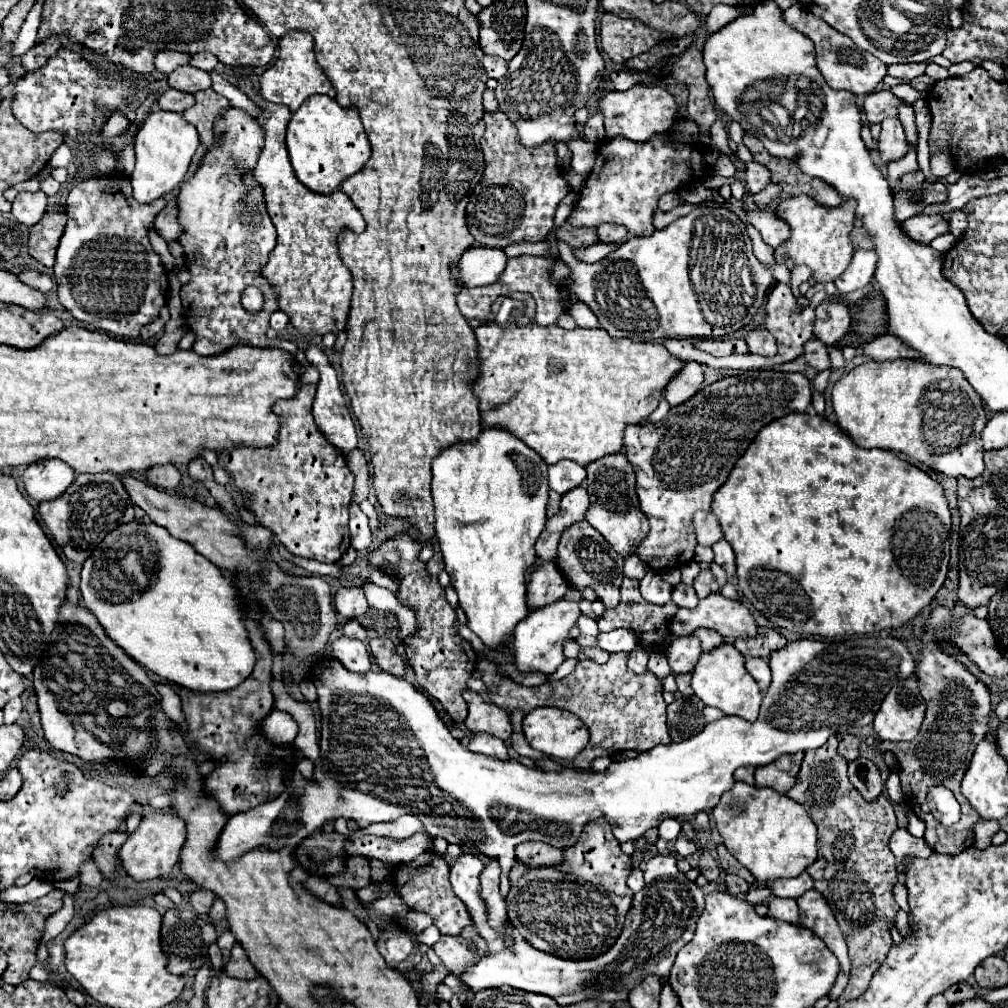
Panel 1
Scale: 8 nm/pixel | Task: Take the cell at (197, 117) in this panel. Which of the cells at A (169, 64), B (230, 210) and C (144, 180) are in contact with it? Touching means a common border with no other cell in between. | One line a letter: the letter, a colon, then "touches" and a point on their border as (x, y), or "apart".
A: apart
B: touches (213, 129)
C: touches (192, 125)

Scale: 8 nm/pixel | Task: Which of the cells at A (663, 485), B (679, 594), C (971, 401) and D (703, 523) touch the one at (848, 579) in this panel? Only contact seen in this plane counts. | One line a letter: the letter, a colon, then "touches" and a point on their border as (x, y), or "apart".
A: touches (747, 449)
B: apart
C: touches (873, 447)
D: touches (718, 522)

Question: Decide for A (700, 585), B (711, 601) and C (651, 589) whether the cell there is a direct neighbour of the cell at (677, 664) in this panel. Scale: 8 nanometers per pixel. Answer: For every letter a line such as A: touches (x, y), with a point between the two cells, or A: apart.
A: apart
B: touches (685, 635)
C: apart

